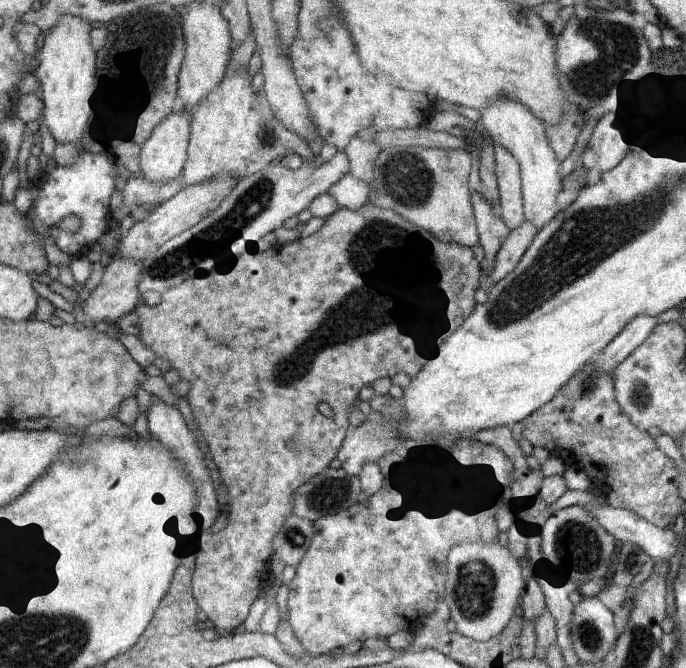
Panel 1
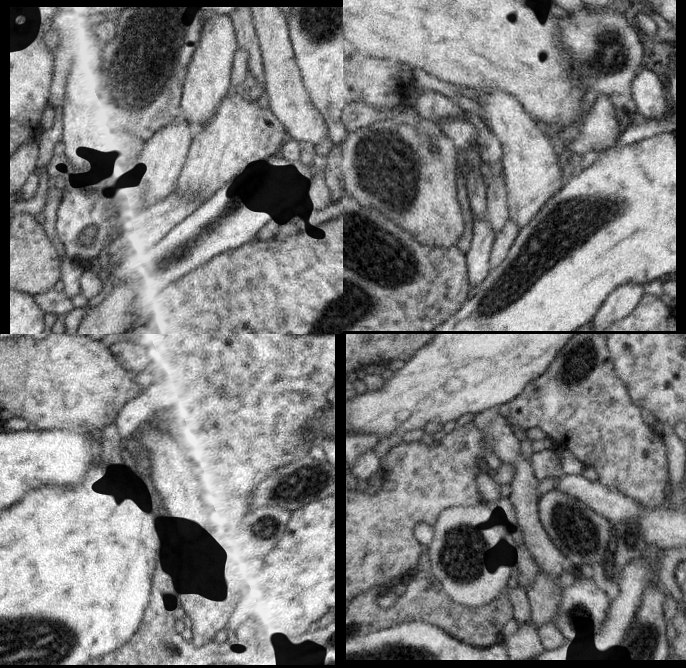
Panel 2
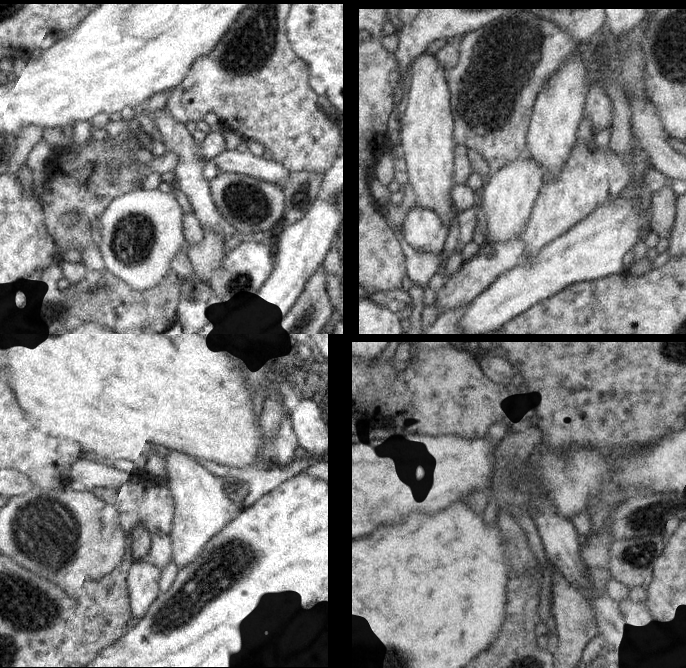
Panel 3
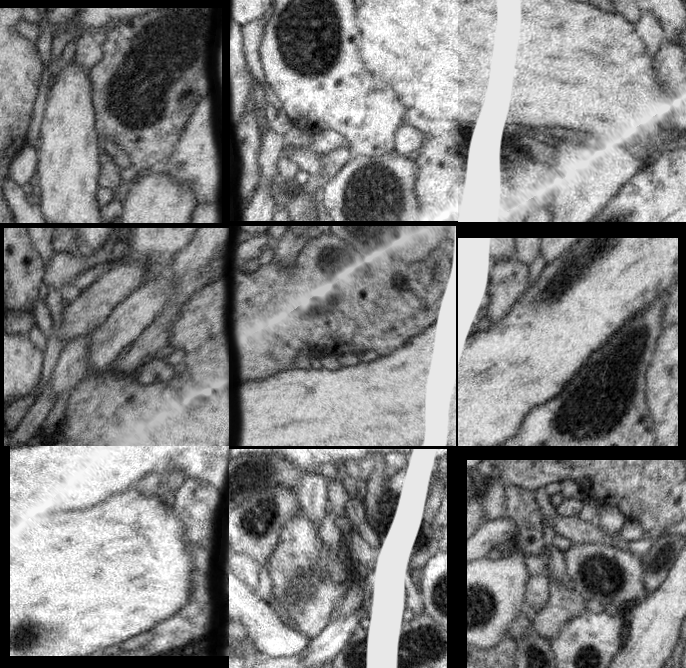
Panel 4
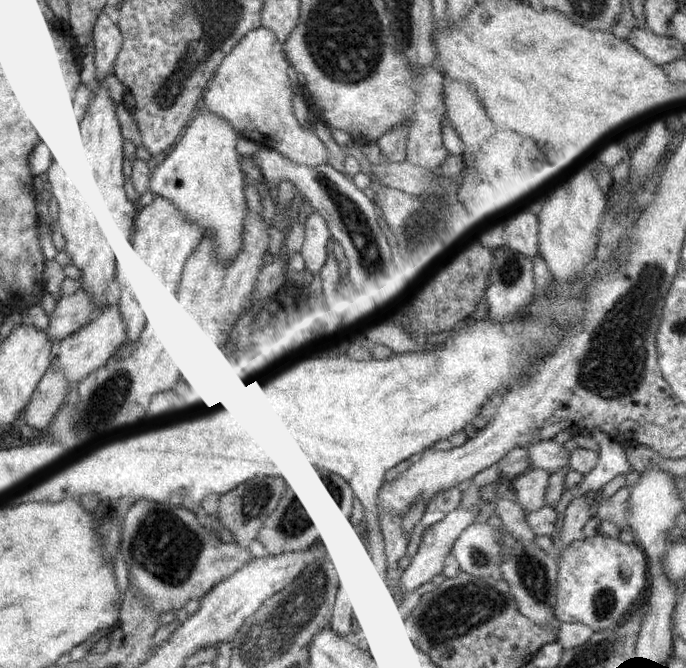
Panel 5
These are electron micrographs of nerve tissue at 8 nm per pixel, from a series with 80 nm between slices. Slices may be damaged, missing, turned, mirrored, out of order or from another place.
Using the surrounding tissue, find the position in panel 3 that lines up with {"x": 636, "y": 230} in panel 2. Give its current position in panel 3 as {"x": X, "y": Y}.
{"x": 303, "y": 569}

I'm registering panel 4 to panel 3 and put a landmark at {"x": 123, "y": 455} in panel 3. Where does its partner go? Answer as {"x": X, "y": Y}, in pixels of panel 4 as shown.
{"x": 456, "y": 114}

